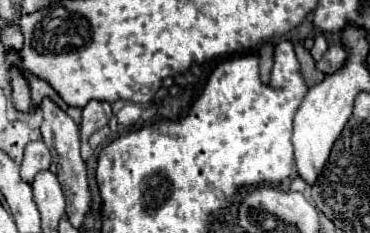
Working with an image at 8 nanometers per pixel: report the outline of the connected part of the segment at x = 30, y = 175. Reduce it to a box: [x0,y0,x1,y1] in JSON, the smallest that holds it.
[20,142,52,184]

